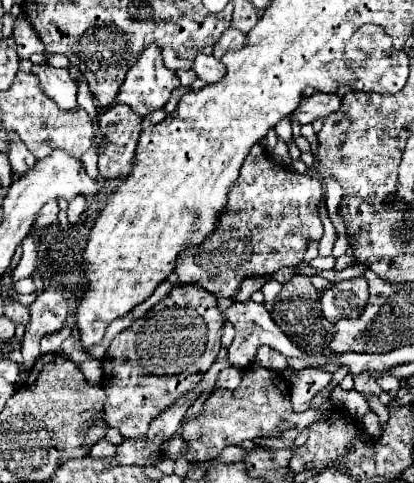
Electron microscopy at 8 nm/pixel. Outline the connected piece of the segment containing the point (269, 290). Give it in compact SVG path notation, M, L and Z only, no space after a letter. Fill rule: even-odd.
M269 279L263 287L261 287L261 293L265 295L265 307L267 307L267 311L271 311L271 305L273 305L273 301L275 301L275 297L279 295L279 291L281 291L281 283L279 281L275 281L275 279Z

